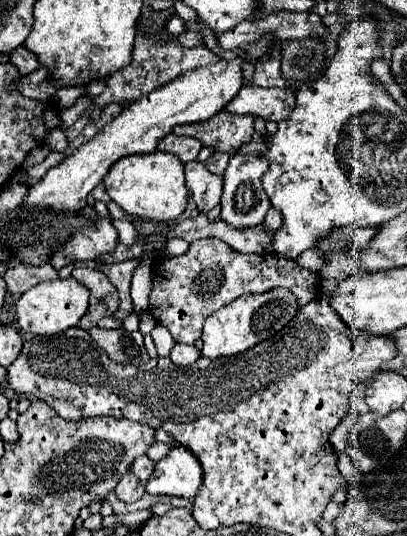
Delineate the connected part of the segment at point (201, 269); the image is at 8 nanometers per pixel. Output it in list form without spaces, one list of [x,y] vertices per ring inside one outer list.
[[[206,237],[206,239],[198,239],[192,241],[188,251],[180,257],[172,257],[168,261],[164,261],[164,265],[156,265],[152,269],[152,293],[150,293],[150,311],[156,317],[158,323],[162,323],[164,327],[168,327],[168,331],[172,333],[176,343],[194,343],[202,337],[202,325],[204,319],[218,311],[220,307],[232,303],[234,299],[242,297],[242,295],[250,295],[250,293],[268,293],[270,289],[288,289],[292,291],[292,295],[298,301],[298,307],[308,305],[316,295],[318,295],[318,287],[320,287],[320,275],[300,267],[294,259],[286,259],[286,257],[278,257],[276,253],[262,253],[262,255],[244,255],[238,253],[234,249],[230,249],[224,241],[216,239],[216,237]]]

